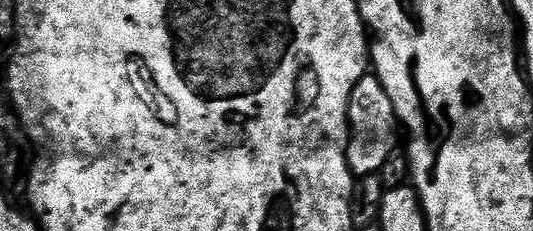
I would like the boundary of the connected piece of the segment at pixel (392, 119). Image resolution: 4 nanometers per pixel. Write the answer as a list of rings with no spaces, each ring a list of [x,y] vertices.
[[[366,75],[354,87],[348,104],[348,128],[350,140],[348,142],[348,166],[353,178],[359,179],[372,174],[379,174],[381,167],[390,159],[390,155],[397,152],[396,129],[398,130],[398,118],[396,108],[386,95],[379,77]]]

